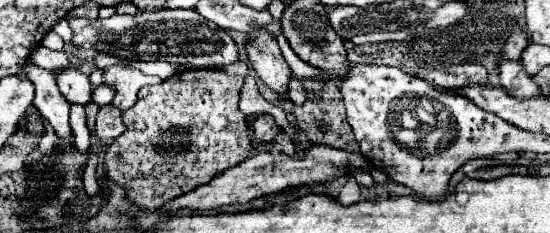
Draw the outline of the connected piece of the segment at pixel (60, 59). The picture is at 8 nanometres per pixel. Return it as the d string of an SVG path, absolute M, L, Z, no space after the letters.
M37 46L35 54L31 54L29 62L33 66L39 66L39 68L47 68L47 70L53 70L55 66L67 66L67 54L61 50L61 52L53 52L53 50L47 50L45 46Z

